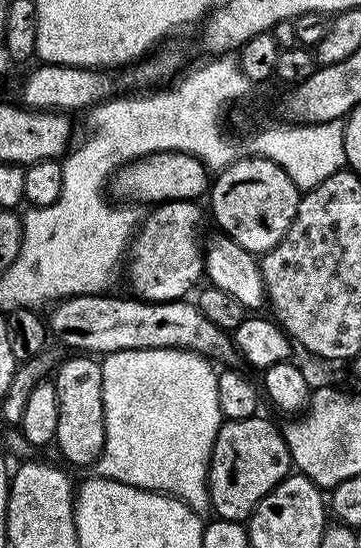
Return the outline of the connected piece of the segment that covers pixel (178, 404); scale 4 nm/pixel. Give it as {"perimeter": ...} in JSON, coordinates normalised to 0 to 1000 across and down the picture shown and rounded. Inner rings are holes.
{"perimeter":[[[391,637],[388,641],[319,641],[283,657],[285,664],[285,745],[291,746],[291,812],[277,834],[269,858],[288,874],[310,874],[346,885],[388,889],[404,896],[435,896],[446,903],[474,903],[499,911],[512,923],[535,929],[554,943],[584,932],[584,912],[573,907],[573,858],[584,839],[590,805],[601,805],[601,790],[623,766],[612,746],[601,739],[601,677],[587,657],[568,655],[543,641],[504,641],[501,637]]]}

